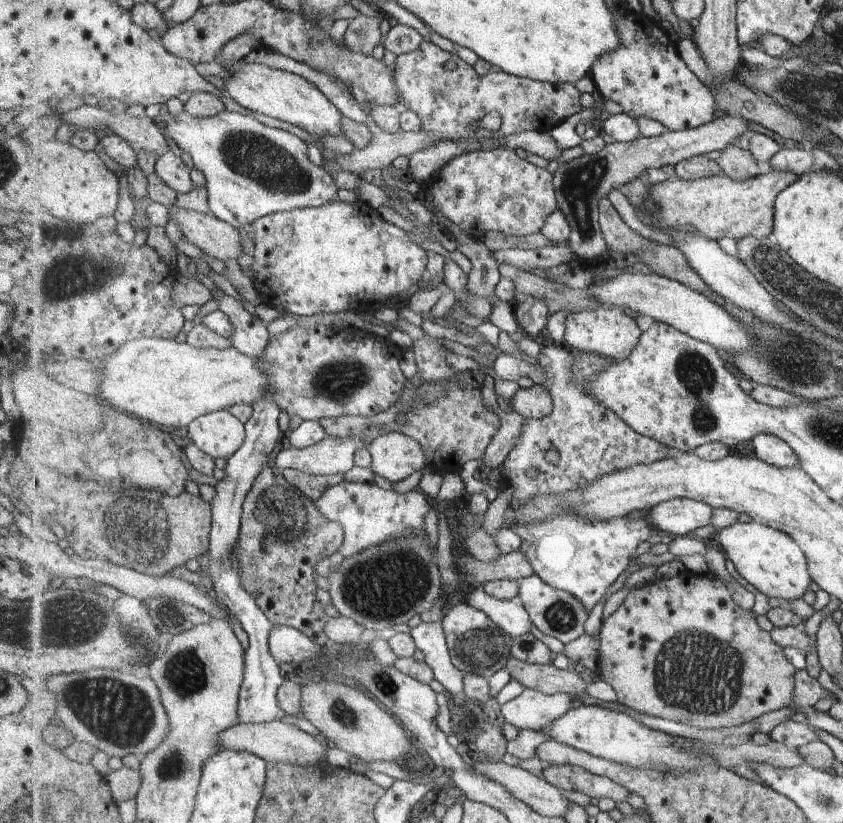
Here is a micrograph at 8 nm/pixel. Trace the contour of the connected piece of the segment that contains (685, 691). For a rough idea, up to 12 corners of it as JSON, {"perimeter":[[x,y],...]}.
{"perimeter":[[713,573],[632,588],[599,678],[729,728],[796,706],[797,668]]}

